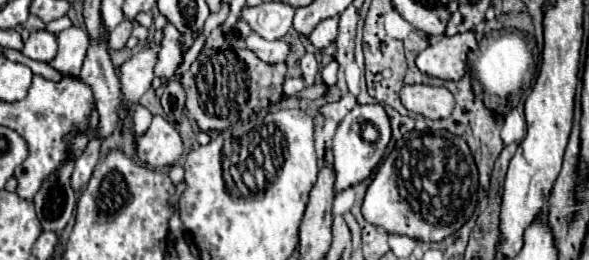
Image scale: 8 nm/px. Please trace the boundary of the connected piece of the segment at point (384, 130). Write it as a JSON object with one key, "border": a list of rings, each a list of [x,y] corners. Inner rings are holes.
{"border":[[[358,104],[354,110],[350,110],[338,124],[332,142],[334,174],[336,174],[334,190],[340,192],[366,180],[382,160],[388,142],[390,142],[390,122],[380,104],[362,104],[362,106]]]}

